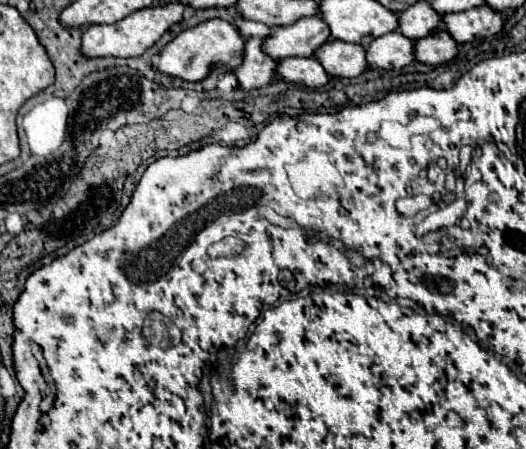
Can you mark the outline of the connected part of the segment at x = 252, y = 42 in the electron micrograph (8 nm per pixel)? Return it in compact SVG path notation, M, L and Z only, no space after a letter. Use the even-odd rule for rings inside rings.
M251 37L245 43L243 65L235 69L235 75L243 89L267 87L275 77L277 65L277 59L267 59L267 55L263 55L263 37Z

